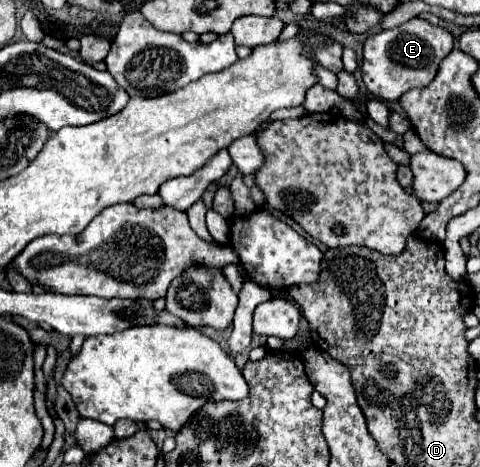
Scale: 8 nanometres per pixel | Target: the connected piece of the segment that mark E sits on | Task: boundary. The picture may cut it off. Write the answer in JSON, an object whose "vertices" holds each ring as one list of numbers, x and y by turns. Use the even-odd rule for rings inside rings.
{"vertices":[[412,18,396,28,382,30,364,42,362,76,366,88,382,102,398,102,412,88,426,86,434,80,440,62,454,48,454,36,422,18]]}

